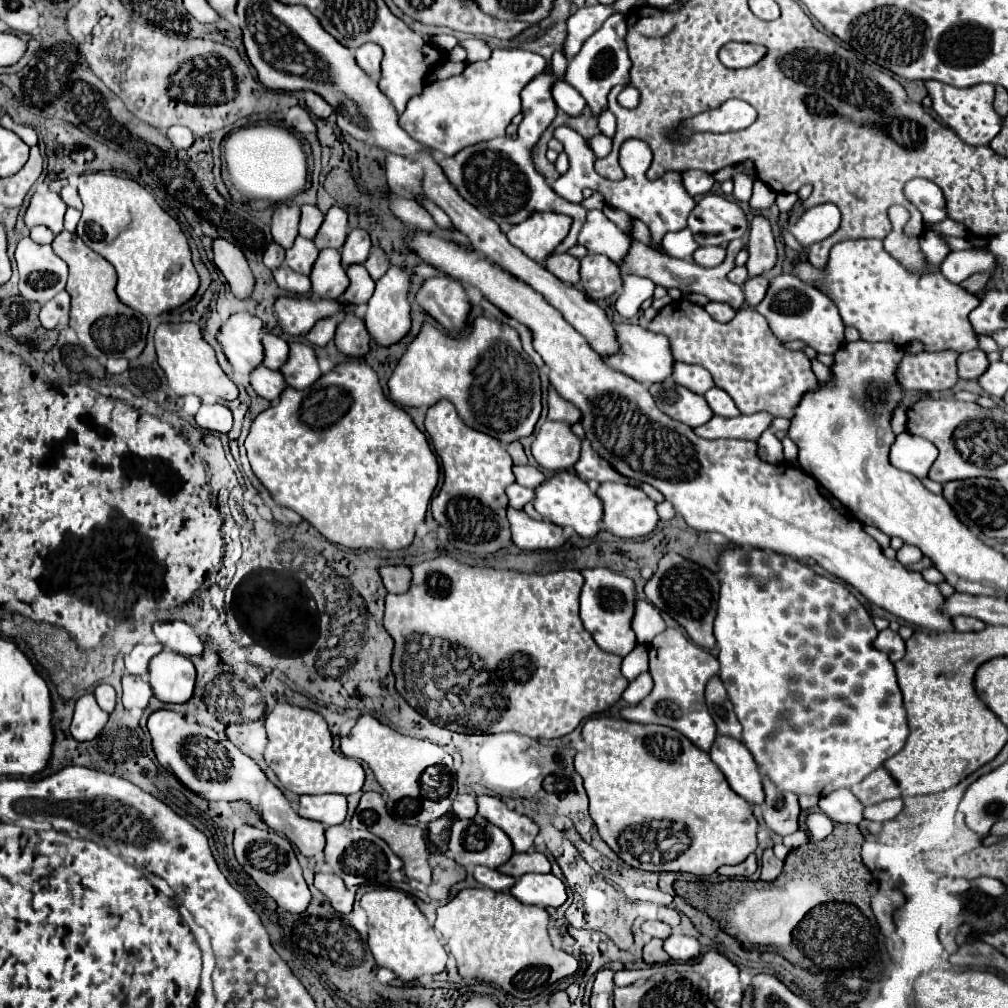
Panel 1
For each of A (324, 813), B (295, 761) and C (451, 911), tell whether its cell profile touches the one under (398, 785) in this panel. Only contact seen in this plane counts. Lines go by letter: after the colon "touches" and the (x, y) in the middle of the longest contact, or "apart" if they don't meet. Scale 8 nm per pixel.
A: apart
B: touches (350, 757)
C: apart

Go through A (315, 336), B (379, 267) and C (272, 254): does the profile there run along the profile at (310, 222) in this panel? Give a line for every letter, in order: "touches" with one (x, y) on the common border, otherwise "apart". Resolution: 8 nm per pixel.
A: apart
B: apart
C: apart

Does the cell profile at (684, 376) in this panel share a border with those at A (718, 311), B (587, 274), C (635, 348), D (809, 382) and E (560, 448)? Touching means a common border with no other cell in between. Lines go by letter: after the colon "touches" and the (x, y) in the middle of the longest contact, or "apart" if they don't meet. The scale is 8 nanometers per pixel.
A: apart
B: apart
C: touches (671, 368)
D: touches (702, 367)
E: apart

